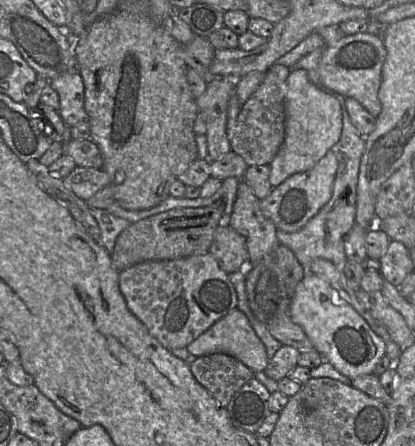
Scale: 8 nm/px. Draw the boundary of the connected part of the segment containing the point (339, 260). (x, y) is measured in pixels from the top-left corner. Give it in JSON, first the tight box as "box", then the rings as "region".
{"box":[276,47,366,275],"region":[[[321,47],[300,59],[291,69],[304,69],[307,71],[310,81],[320,90],[333,95],[340,103],[342,109],[343,128],[341,138],[331,150],[338,160],[338,170],[334,181],[333,193],[329,202],[312,217],[300,230],[288,233],[280,229],[276,230],[279,242],[290,248],[304,268],[304,275],[312,274],[311,262],[316,258],[331,261],[337,269],[344,271],[347,263],[345,253],[346,235],[350,232],[355,222],[357,188],[359,181],[360,163],[366,147],[366,138],[363,137],[351,122],[347,108],[346,98],[327,88],[321,81],[319,75],[319,64],[326,47]]]}

